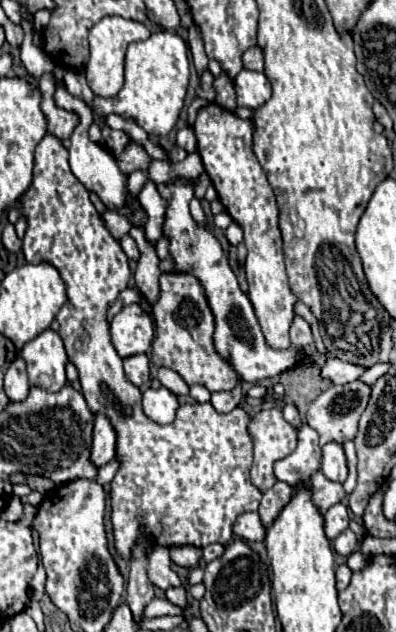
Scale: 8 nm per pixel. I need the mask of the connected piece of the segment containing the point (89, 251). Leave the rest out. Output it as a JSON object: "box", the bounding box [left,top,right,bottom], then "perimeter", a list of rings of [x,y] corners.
{"box":[21,135,263,557],"perimeter":[[[45,135],[43,141],[37,145],[35,149],[35,169],[33,169],[33,183],[31,187],[25,191],[25,195],[21,197],[21,203],[23,203],[23,215],[27,217],[29,225],[27,225],[27,231],[25,231],[25,237],[23,237],[23,253],[25,253],[25,259],[27,263],[51,263],[59,273],[61,273],[61,279],[65,281],[65,287],[67,287],[67,303],[61,307],[61,311],[57,313],[57,321],[59,321],[59,335],[65,343],[65,349],[67,349],[67,355],[69,355],[69,361],[77,367],[79,371],[79,381],[81,381],[81,391],[83,391],[83,397],[89,405],[89,409],[93,413],[103,413],[109,417],[109,421],[113,423],[115,431],[117,431],[117,459],[121,463],[115,479],[111,481],[111,507],[113,507],[113,515],[111,515],[111,521],[113,521],[113,535],[115,535],[115,547],[117,551],[123,555],[123,557],[131,557],[131,547],[135,543],[135,537],[137,537],[137,531],[139,531],[139,525],[143,523],[147,527],[147,531],[151,533],[153,541],[157,545],[165,545],[165,547],[173,547],[173,545],[195,545],[195,547],[205,547],[209,543],[221,543],[221,545],[229,545],[231,539],[233,539],[233,523],[237,519],[237,515],[241,513],[247,513],[247,511],[257,511],[259,507],[259,501],[263,497],[263,493],[253,485],[253,481],[249,479],[249,471],[251,471],[251,463],[253,463],[253,439],[249,439],[249,415],[245,409],[241,407],[235,407],[231,413],[217,413],[213,409],[211,403],[185,403],[179,407],[177,411],[177,417],[171,425],[161,425],[161,423],[155,423],[151,421],[143,409],[141,409],[141,391],[137,385],[133,385],[125,371],[123,371],[123,359],[117,355],[113,343],[111,343],[111,335],[109,335],[109,321],[107,321],[107,311],[109,307],[113,305],[113,301],[117,299],[117,295],[127,287],[129,279],[131,279],[131,269],[129,269],[129,259],[125,255],[125,251],[121,249],[119,241],[109,233],[109,229],[105,227],[105,223],[101,221],[101,215],[95,211],[93,203],[89,201],[89,191],[79,183],[79,179],[71,173],[71,167],[69,167],[69,161],[67,161],[69,153],[67,149],[61,145],[61,141],[53,135]]]}

